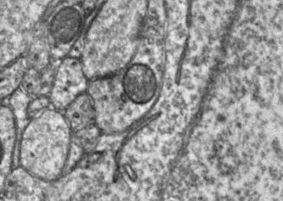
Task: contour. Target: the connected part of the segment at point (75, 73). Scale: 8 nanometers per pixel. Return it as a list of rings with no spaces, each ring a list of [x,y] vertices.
[[[70,56],[55,62],[55,80],[50,92],[51,107],[65,112],[81,94],[87,93],[89,80],[83,72],[82,61]]]

